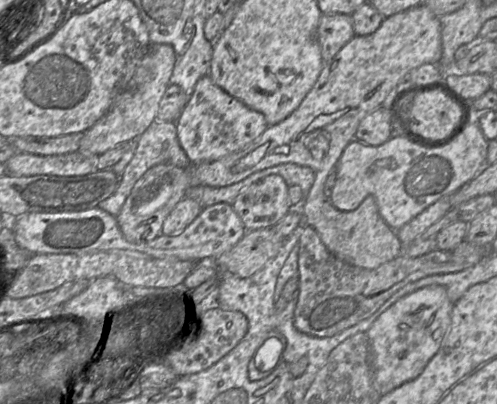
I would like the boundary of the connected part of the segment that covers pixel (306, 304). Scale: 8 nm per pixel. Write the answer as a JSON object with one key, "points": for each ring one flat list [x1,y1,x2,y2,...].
{"points":[[304,226,299,237,299,292,294,309,295,328,309,336,330,337,359,323,377,311,396,291,422,278,460,272,478,264,480,255,455,255,435,249,411,258,404,254,375,269,352,266,335,257,311,226]]}

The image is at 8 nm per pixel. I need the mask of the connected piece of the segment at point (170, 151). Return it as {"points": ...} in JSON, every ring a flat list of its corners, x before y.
{"points":[[155,119,138,137,138,140,135,141,135,154,125,167,116,191,106,200,99,203,98,207,114,216,117,216,134,184,148,169,158,164,171,164,181,168,188,168,192,165,179,144,175,122]]}

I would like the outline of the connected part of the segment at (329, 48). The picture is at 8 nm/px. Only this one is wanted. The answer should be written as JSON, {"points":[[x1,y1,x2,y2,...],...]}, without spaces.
{"points":[[322,14,317,40,323,61,330,61,355,36,351,14]]}

